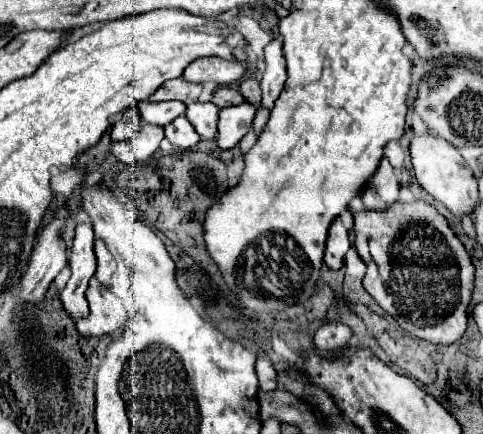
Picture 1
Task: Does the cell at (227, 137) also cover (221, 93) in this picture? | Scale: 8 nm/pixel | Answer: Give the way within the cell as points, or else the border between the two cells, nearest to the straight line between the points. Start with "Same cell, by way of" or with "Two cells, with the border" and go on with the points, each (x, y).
Two cells, with the border (220, 109), (228, 106), (235, 106), (245, 101)

